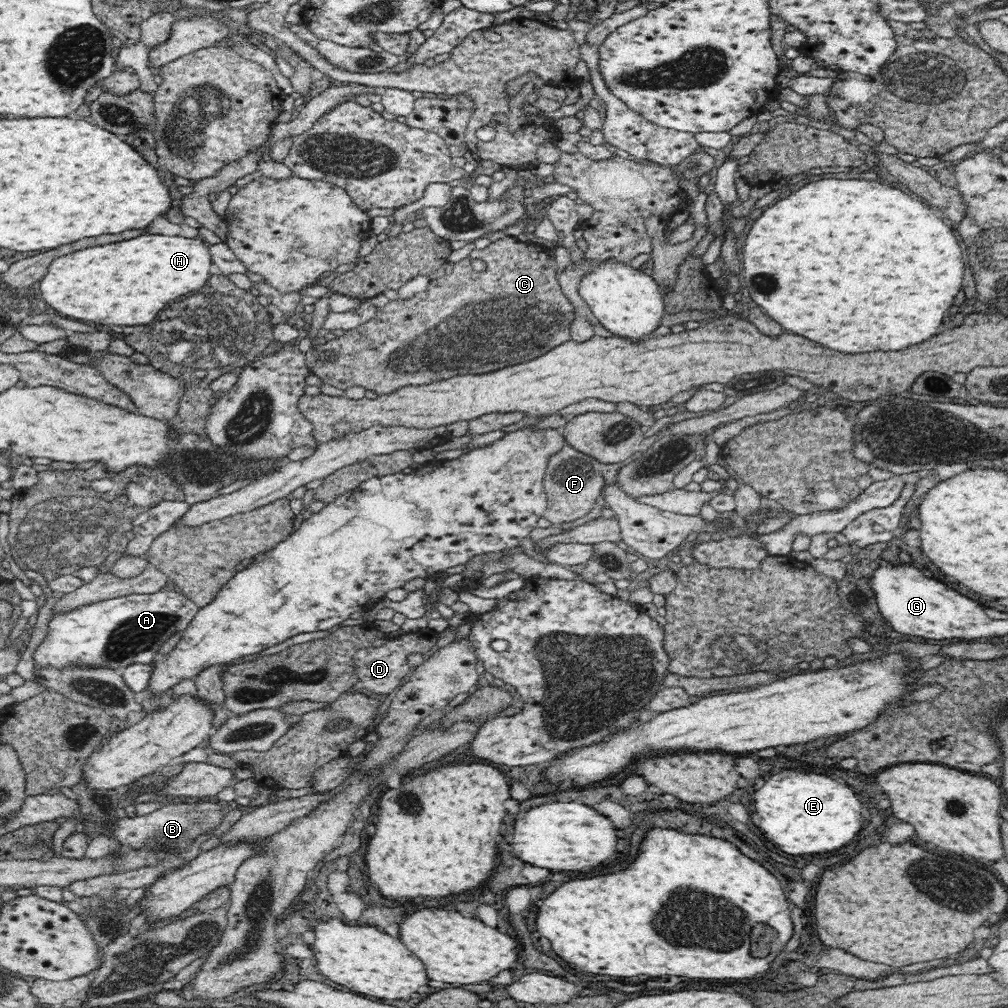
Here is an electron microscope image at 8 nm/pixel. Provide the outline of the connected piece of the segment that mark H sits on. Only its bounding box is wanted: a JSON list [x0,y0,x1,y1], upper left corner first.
[40,234,211,326]

